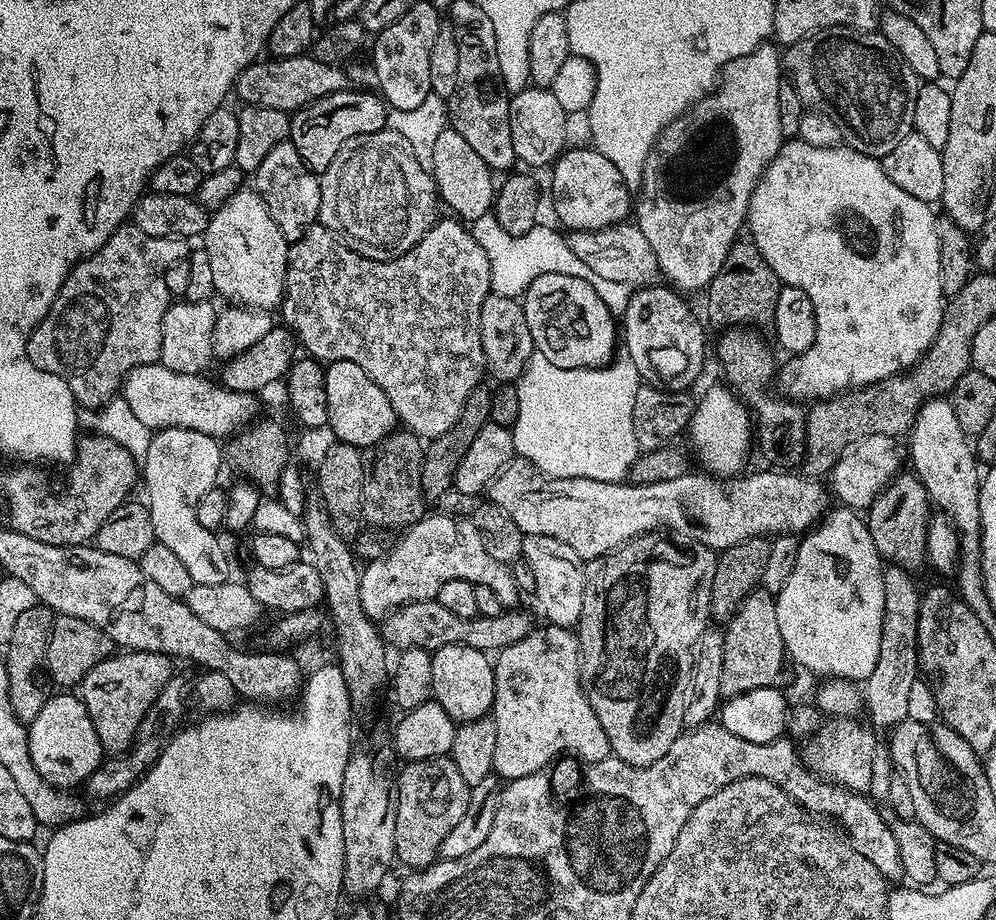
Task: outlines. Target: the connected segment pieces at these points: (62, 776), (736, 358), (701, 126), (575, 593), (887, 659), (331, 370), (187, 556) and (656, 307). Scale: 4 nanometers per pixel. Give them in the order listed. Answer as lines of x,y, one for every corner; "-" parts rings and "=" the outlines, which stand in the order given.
76,694
60,695
64,696
49,695
46,706
38,710
38,718
27,725
28,753
43,780
61,790
76,790
98,770
106,753
84,701
=
726,328
719,333
720,341
716,344
716,356
724,363
724,376
733,392
744,401
749,409
754,410
754,436
758,448
764,451
768,460
773,460
780,470
796,470
803,465
806,454
806,422
805,409
797,401
787,398
768,400
764,391
768,383
778,376
778,360
772,353
773,345
763,340
761,333
754,328
=
765,42
756,48
750,54
746,54
737,60
731,60
725,64
722,69
722,79
719,81
718,87
709,92
707,96
703,96
701,100
696,101
691,109
684,112
674,122
670,122
660,131
660,138
656,141
655,151
659,154
653,155
648,161
647,167
644,168
644,178
640,183
638,192
644,197
637,199
634,204
634,222
642,230
642,234
646,234
646,242
650,242
650,250
654,250
654,256
658,258
661,277
673,289
679,290
681,293
696,292
707,289
708,284
722,270
722,262
726,262
726,254
736,243
741,235
742,229
745,227
748,219
748,207
750,206
750,198
756,189
756,183
762,179
764,172
768,168
768,163
778,154
781,143
784,140
782,128
779,126
778,114
778,90
782,83
782,56
779,51
775,52
771,48
771,43
=
525,536
523,560
530,562
534,569
536,590
534,599
540,603
544,611
544,620
549,624
557,624
560,628
575,629
582,618
582,602
586,598
586,562
578,554
574,554
566,542
558,542
558,538
545,536
=
888,566
884,569
884,621
882,622
882,646
878,650
878,662
874,670
862,684
862,700
876,720
899,722
908,719
906,702
910,695
910,686
921,671
918,654
918,610
920,609
921,589
916,589
912,581
913,573
906,568
=
331,361
324,369
326,402
328,403
327,427
332,428
335,439
361,450
372,450
385,440
397,427
394,406
380,387
358,366
358,362
=
168,428
163,429
158,438
153,438
150,442
150,446
146,450
146,454
142,457
142,488
144,484
144,492
146,497
146,503
150,510
150,522
154,522
154,534
156,535
157,541
162,546
166,546
166,550
171,550
178,558
182,558
182,562
186,565
186,570
192,572
192,583
193,584
223,584
229,579
228,576
228,562
227,554
224,553
224,548
220,545
219,535
216,532
206,530
206,526
202,526
202,522
198,522
198,502
202,498
202,494
209,492
211,488
217,487
218,481
216,480
220,476
220,464
222,468
222,444
217,437
211,436
210,434
198,434
198,430
190,430
189,428
=
668,286
660,287
637,287
633,291
636,293
627,299
622,313
622,348
623,351
624,348
628,351
625,352
627,359
632,361
641,377
655,382
661,388
667,388
670,392
682,392
691,389
691,384
699,378
700,371
704,368
704,328
679,291

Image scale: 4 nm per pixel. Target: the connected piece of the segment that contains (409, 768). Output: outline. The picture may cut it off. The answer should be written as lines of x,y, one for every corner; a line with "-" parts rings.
451,755
410,760
403,767
400,777
394,780
394,846
401,865
404,863
408,870
419,870
436,863
446,834
462,822
472,793
466,778
462,778
458,766
454,766

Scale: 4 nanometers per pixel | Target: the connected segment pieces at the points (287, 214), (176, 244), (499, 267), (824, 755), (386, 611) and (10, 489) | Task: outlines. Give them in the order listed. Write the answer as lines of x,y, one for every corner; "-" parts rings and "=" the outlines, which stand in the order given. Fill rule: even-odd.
291,142
274,146
274,150
266,154
262,166
258,166
254,173
254,180
255,191
266,202
270,218
278,222
278,230
282,230
288,241
295,242
302,238
304,231
317,223
320,215
320,178
306,166
306,162
302,162
298,150
=
128,222
112,235
93,256
72,265
55,302
32,331
28,339
30,362
38,370
58,374
74,394
77,405
84,410
103,408
124,387
124,379
138,366
155,364
162,350
162,322
174,297
166,290
166,270
169,264
189,255
189,241
175,236
155,236
138,230
=
492,212
471,223
472,237
490,258
491,284
495,295
519,299
533,284
533,279
543,274
558,273
582,278
594,286
601,281
598,274
594,273
594,270
586,265
574,250
571,250
567,237
555,227
553,228
537,224
522,236
512,235
502,228
495,213
=
833,717
827,719
816,732
800,746
800,760
816,775
830,779
851,789
865,793
871,789
873,764
878,751
876,738
868,728
863,728
854,718
=
428,514
401,536
404,537
385,556
370,561
368,565
365,563
360,574
362,610
373,622
383,621
384,617
391,616
396,609
410,602
435,598
440,587
455,580
490,586
506,610
519,605
516,603
522,599
522,593
516,585
511,567
490,555
484,535
471,519
=
84,434
79,437
76,445
76,459
67,469
68,481
60,493
52,492
48,480
40,472
35,472
32,466
12,466
8,477
4,480
4,500
8,503
7,527
16,532
26,534
26,538
38,538
38,542
46,542
50,546
74,546
88,544
95,541
98,530
110,514
118,506
122,506
129,499
132,487
138,484
138,460
125,450
118,442
105,436

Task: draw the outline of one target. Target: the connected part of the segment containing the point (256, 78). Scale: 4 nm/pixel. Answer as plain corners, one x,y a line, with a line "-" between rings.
310,54
264,59
257,59
256,63
244,68
236,79
234,96
241,100
241,105
270,106
270,110
295,114
318,98
326,98
349,87
348,76
341,65
327,64
314,59

